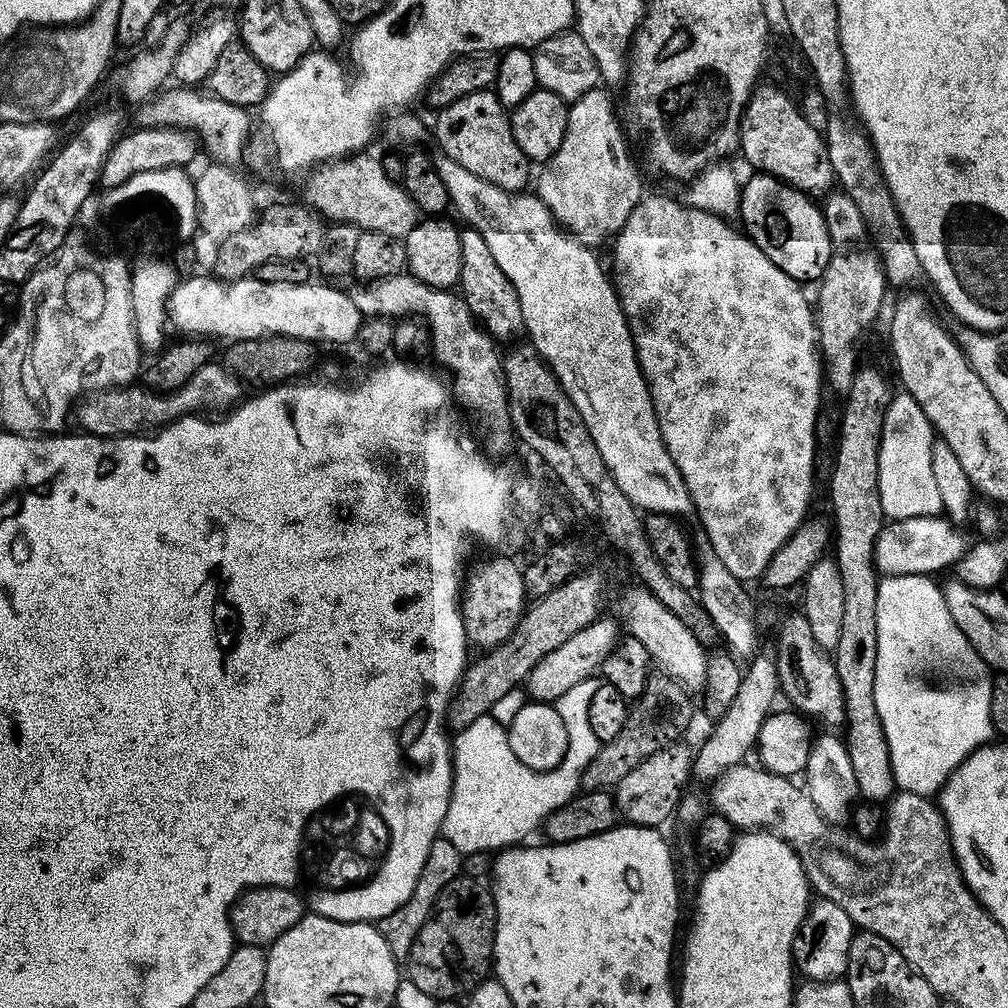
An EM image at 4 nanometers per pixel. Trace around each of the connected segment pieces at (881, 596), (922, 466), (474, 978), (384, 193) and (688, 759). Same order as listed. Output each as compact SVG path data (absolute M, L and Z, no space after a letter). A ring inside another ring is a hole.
M884 576L877 583L878 606L878 650L876 651L876 669L874 670L874 706L878 710L878 718L882 722L882 730L886 734L886 742L890 750L890 766L892 777L896 779L896 788L902 792L913 792L919 796L935 797L948 781L948 775L975 748L983 748L993 739L994 731L991 724L990 702L993 677L987 664L981 660L979 654L970 646L970 642L958 630L954 618L950 618L950 610L944 605L944 593L941 585L935 584L932 578L909 578L906 576Z
M901 391L893 395L884 409L878 454L878 490L882 498L882 510L889 521L938 516L944 512L931 466L933 441L934 429L922 406L914 402L909 392Z
M476 878L451 880L438 894L438 898L432 901L428 917L418 929L418 938L414 938L414 946L406 961L407 979L412 980L414 986L422 990L422 994L430 994L437 1001L456 1000L460 995L463 997L489 975L492 943L496 937L496 904L492 900L491 891L480 884L483 883Z
M355 153L339 160L314 168L304 186L303 201L313 208L323 219L333 223L353 224L357 228L368 231L378 230L379 233L403 239L420 220L420 211L406 194L403 185L392 182L383 166L369 153Z
M684 742L669 745L658 750L650 758L635 766L626 777L618 781L614 787L616 811L621 821L637 824L643 828L660 828L668 819L677 815L684 783L693 775L694 752L688 749Z

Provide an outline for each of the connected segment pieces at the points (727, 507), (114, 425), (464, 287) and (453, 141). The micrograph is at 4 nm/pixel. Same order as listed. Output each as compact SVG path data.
M645 195L626 218L614 237L616 243L616 276L614 287L619 293L620 305L631 325L636 345L636 358L641 374L648 384L660 424L661 438L670 458L676 463L686 490L692 499L695 515L700 515L703 535L721 558L723 565L741 582L763 577L774 554L805 523L808 503L812 500L812 479L816 476L816 423L820 420L820 395L826 392L825 372L818 347L816 317L813 305L804 297L801 281L790 278L747 235L727 228L725 221L710 212L675 204L662 196Z
M209 362L203 364L198 370L194 370L194 374L190 374L190 378L185 384L180 385L178 390L173 390L171 392L159 392L153 390L151 387L145 386L145 388L136 388L137 386L121 386L119 388L112 388L109 390L101 390L99 392L93 392L91 394L85 395L83 399L75 405L74 408L74 420L77 420L81 424L83 431L85 433L94 435L94 436L138 436L141 434L151 433L153 430L159 429L161 426L167 426L172 423L174 420L179 420L181 416L187 416L189 414L200 414L203 413L203 408L206 411L212 412L208 414L224 414L229 410L236 407L237 404L241 403L242 395L240 396L240 388L242 389L242 382L232 373L232 371L224 367L223 363L220 362Z
M465 227L468 236L462 238L462 274L458 285L464 300L470 306L470 310L480 321L481 328L497 342L512 340L516 335L525 331L522 307L518 300L518 291L515 290L510 280L498 268L498 263L494 262L490 250L486 244L480 244L482 235L478 233L472 236L475 229Z
M495 91L466 94L466 98L458 98L456 102L439 109L435 116L436 140L443 155L470 170L470 174L476 174L478 178L507 192L518 192L525 187L530 161L514 142L509 113Z

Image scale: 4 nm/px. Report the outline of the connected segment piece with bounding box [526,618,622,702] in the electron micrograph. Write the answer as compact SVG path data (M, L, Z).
M607 618L598 619L590 626L578 630L578 634L566 638L558 650L550 650L550 654L546 654L546 658L539 660L528 672L526 689L532 695L529 697L536 702L556 702L559 696L560 699L567 697L583 680L592 680L601 671L604 660L617 650L622 628L617 621L616 624Z

